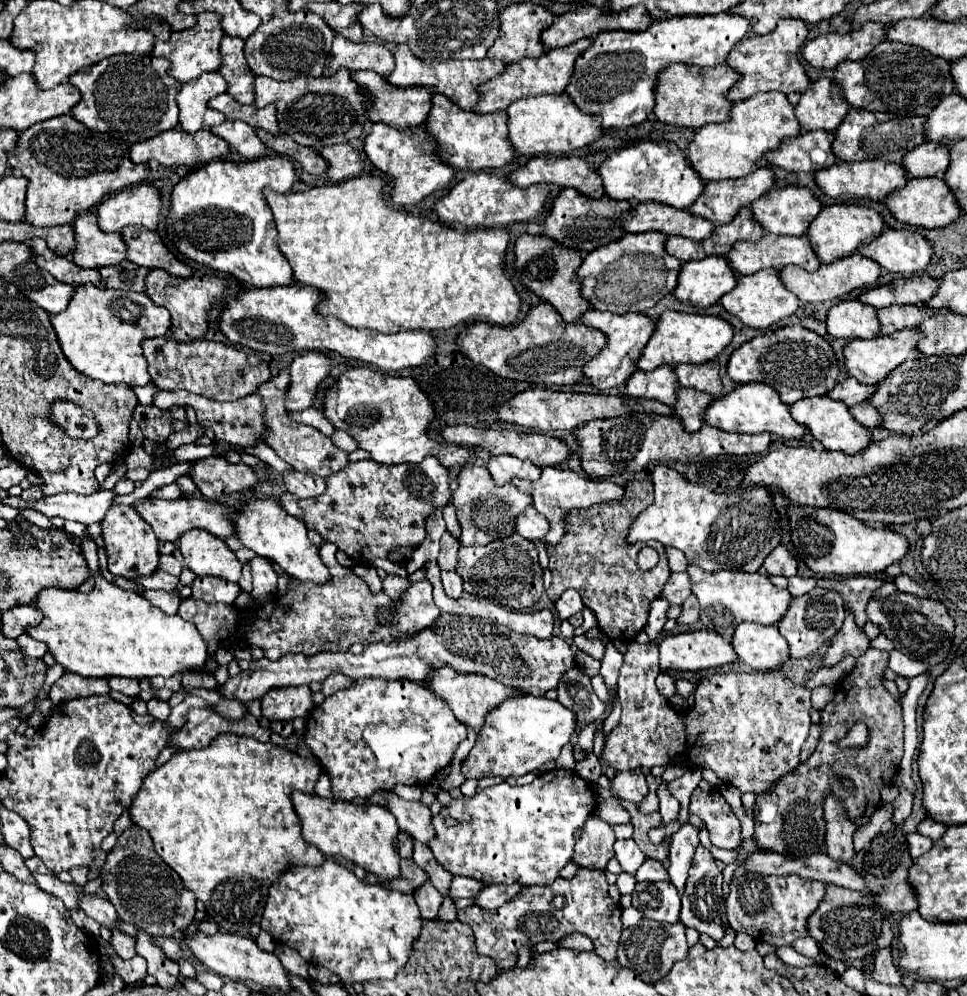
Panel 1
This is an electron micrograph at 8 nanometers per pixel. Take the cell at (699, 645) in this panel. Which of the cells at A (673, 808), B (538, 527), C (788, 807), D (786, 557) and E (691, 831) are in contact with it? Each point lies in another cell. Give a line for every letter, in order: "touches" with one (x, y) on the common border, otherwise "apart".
A: apart
B: apart
C: apart
D: apart
E: apart

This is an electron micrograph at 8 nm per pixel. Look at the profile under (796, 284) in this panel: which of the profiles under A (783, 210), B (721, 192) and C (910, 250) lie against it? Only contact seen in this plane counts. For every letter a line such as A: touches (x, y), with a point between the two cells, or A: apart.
A: apart
B: apart
C: touches (871, 259)

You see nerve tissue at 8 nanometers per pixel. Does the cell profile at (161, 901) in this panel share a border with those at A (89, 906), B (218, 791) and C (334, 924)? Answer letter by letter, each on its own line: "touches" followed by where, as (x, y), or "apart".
A: touches (113, 906)
B: touches (164, 861)
C: apart

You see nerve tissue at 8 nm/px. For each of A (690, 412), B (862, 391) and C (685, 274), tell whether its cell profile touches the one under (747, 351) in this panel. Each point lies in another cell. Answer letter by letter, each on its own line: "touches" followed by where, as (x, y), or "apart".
A: apart
B: touches (831, 387)
C: apart

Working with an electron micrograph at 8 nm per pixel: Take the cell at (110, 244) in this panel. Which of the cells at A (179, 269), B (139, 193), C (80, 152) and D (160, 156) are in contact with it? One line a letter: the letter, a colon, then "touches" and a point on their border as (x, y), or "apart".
A: touches (124, 243)
B: touches (100, 228)
C: touches (80, 213)
D: apart

